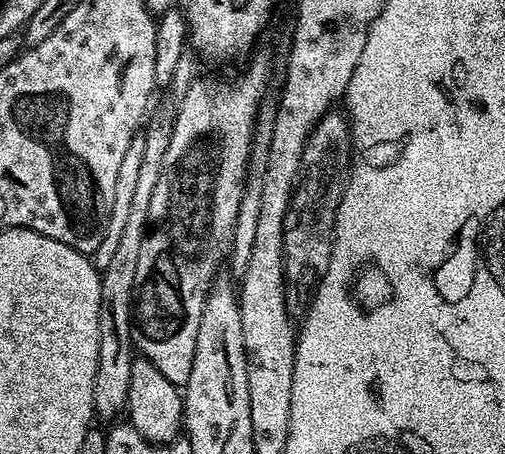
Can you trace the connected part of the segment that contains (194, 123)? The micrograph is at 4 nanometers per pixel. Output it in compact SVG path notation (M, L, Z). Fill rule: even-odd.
M256 55L249 60L251 63L239 79L231 83L217 83L214 79L198 77L181 96L182 104L177 104L174 116L172 141L168 141L168 153L164 153L160 177L156 181L156 189L152 189L152 201L148 205L152 229L147 230L144 245L140 245L140 261L136 264L132 342L141 358L152 361L152 365L156 365L168 381L179 385L184 385L188 381L188 373L192 373L196 333L200 329L206 298L219 278L218 266L221 263L223 266L230 254L241 194L244 193L257 109L271 86L270 59L266 55Z

